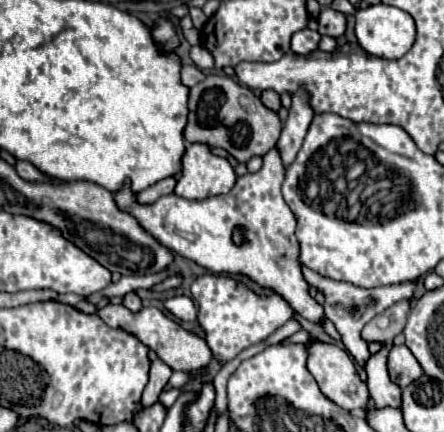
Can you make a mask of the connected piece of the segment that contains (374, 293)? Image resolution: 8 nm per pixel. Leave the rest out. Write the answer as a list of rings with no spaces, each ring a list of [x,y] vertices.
[[[301,264],[301,272],[303,278],[309,286],[317,288],[319,292],[323,292],[325,296],[325,304],[323,310],[327,306],[327,318],[335,324],[335,328],[339,330],[339,334],[343,336],[343,344],[345,348],[351,352],[351,356],[355,358],[355,362],[359,366],[365,366],[367,358],[369,358],[369,350],[367,350],[367,342],[361,338],[361,328],[375,316],[381,314],[383,310],[387,310],[389,306],[393,306],[399,300],[407,300],[411,298],[413,290],[415,290],[415,282],[403,282],[403,284],[393,284],[393,286],[383,286],[383,288],[359,288],[359,286],[351,286],[347,282],[335,282],[331,278],[323,278],[321,274],[315,274],[313,270],[307,270],[307,266]]]

